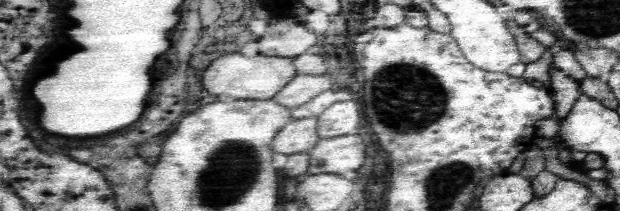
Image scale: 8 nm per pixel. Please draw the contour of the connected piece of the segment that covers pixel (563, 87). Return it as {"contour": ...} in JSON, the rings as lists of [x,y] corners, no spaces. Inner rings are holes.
{"contour":[[[550,66],[550,82],[552,82],[550,94],[552,94],[554,106],[556,106],[554,118],[564,120],[580,98],[580,84],[576,80],[568,78],[562,70],[558,70],[554,66]]]}

